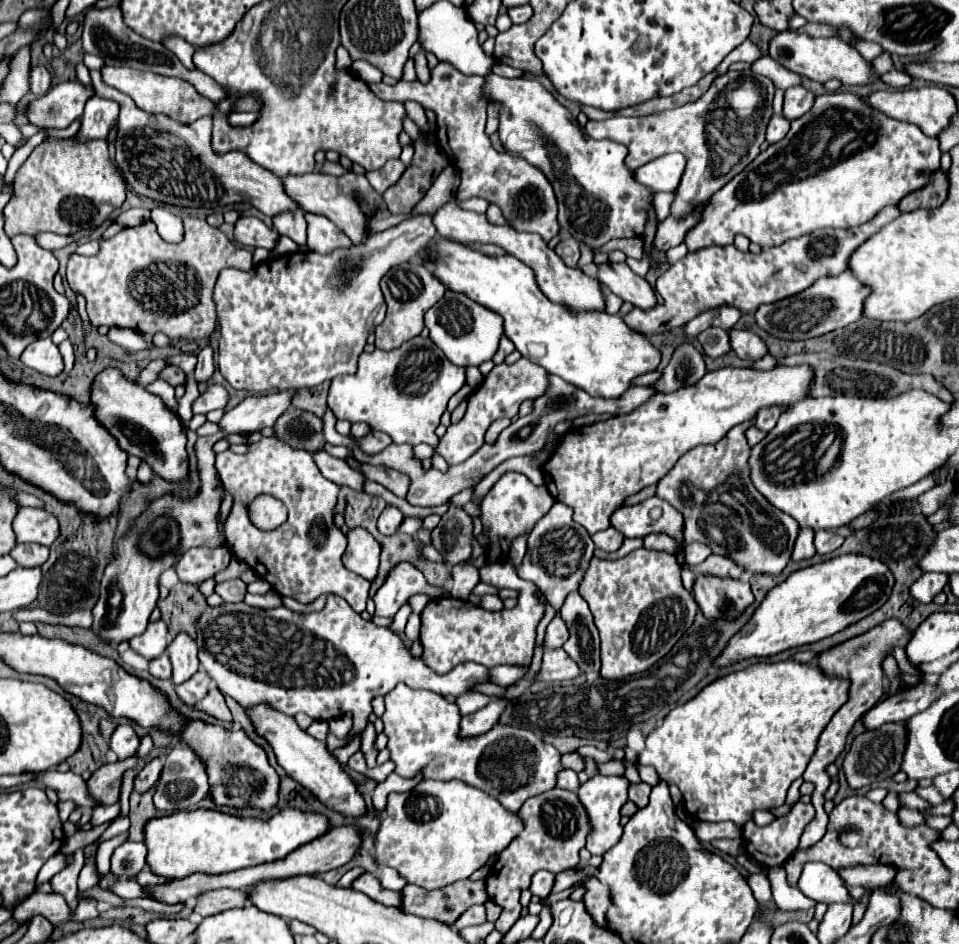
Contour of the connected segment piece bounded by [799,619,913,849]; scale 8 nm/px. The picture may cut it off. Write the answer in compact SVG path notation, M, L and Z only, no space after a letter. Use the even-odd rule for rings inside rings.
M887 619L883 621L881 625L869 629L867 633L863 635L857 635L857 637L851 637L823 653L817 655L817 667L827 673L827 677L835 677L835 679L849 679L849 699L847 703L831 717L831 723L827 723L827 727L823 729L823 733L819 735L819 743L817 743L817 749L815 749L815 755L811 757L805 773L803 773L803 779L805 781L811 781L815 783L815 791L811 795L813 799L813 807L815 807L815 819L805 827L805 833L801 837L801 845L799 847L811 847L815 845L823 835L825 835L825 827L827 827L827 813L823 811L823 793L825 789L829 787L829 775L825 773L825 767L829 763L833 763L837 759L837 755L841 753L843 745L845 745L845 737L849 733L849 729L855 725L855 721L865 713L869 711L873 705L879 703L881 695L883 695L883 661L887 655L891 655L891 651L895 647L899 647L899 641L901 639L911 639L911 631L899 621L899 619Z

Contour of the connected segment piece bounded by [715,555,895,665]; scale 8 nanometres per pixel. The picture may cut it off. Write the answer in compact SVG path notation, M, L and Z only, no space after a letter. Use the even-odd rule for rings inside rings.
M841 555L799 569L767 593L749 623L731 637L715 663L727 665L743 657L769 657L785 649L831 637L877 611L889 599L895 585L893 581L891 569L869 555Z

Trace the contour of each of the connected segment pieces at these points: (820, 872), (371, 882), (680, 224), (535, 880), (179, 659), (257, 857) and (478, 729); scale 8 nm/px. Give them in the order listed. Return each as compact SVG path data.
M805 863L799 889L819 903L853 903L841 875L825 863Z
M361 873L353 883L351 887L355 891L363 891L367 897L371 897L373 901L377 903L383 903L383 905L395 905L395 907L401 907L401 895L395 893L395 891L389 891L381 885L381 881L371 875L371 873Z
M703 205L697 207L691 215L683 217L683 219L673 219L673 217L667 217L665 221L659 223L657 227L657 233L655 233L655 239L653 239L653 249L655 251L667 251L679 243L683 243L685 239L685 233L697 225L697 221L701 219L701 211L703 211Z
M537 871L533 877L531 877L531 893L537 895L537 897L547 897L551 887L553 887L553 881L555 881L555 875L551 875L549 871Z
M177 633L175 639L167 647L169 659L173 663L173 683L181 685L187 681L197 669L199 669L199 659L197 659L197 643L187 635L187 633Z
M195 809L147 821L145 847L151 873L179 879L191 873L229 873L285 857L293 849L327 833L329 821L317 813L285 809L271 819L239 819L227 813Z
M497 697L489 705L485 705L483 709L479 709L479 711L475 711L471 715L465 715L461 719L461 737L481 735L481 733L489 731L497 723L497 719L499 719L503 707L507 707L507 703L513 703L513 699Z

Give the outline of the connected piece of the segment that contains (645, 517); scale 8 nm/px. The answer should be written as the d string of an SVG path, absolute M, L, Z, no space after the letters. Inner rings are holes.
M651 497L639 505L619 507L619 511L611 515L611 525L625 537L643 537L659 531L681 541L683 517L669 503L659 497Z

